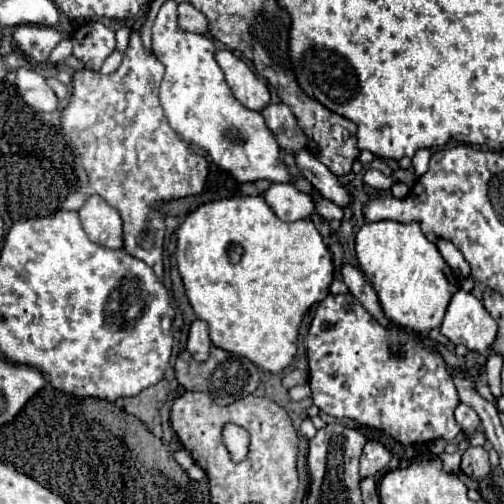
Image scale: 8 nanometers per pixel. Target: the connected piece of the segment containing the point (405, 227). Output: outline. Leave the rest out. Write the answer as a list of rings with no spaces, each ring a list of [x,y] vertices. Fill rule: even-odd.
[[[381,220],[381,222],[367,222],[355,238],[355,252],[359,260],[359,268],[365,274],[365,278],[371,282],[373,290],[379,296],[381,308],[389,320],[393,320],[399,326],[405,326],[413,332],[427,334],[433,328],[439,328],[447,310],[447,304],[451,300],[451,294],[455,292],[455,284],[451,280],[451,268],[441,258],[437,246],[425,238],[421,232],[421,226],[417,222],[401,224],[393,220]]]

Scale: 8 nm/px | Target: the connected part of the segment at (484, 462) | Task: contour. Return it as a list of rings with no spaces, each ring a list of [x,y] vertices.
[[[469,446],[463,454],[463,460],[461,460],[461,470],[473,478],[473,480],[483,480],[489,470],[491,470],[491,464],[489,464],[489,456],[487,456],[487,450],[485,448],[475,448],[475,446]]]

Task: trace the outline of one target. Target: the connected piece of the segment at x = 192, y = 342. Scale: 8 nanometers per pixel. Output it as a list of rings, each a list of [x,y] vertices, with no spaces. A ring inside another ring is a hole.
[[[195,320],[189,328],[189,338],[187,338],[187,352],[197,360],[205,362],[209,358],[211,350],[211,338],[209,338],[209,326],[203,320]]]

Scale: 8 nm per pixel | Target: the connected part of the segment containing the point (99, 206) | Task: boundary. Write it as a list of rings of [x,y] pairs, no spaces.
[[[93,194],[85,200],[79,210],[81,224],[87,236],[105,248],[121,248],[123,246],[123,230],[121,216],[115,208],[111,208],[99,194]]]

